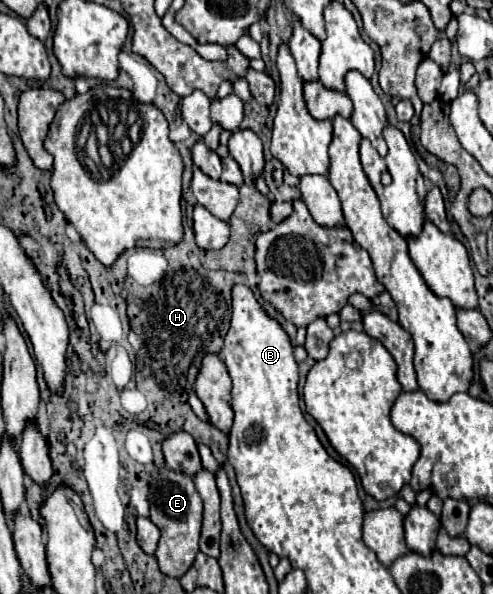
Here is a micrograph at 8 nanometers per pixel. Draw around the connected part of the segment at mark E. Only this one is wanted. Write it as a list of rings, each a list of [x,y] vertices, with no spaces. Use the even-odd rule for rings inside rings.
[[[159,468],[159,472],[149,482],[149,504],[151,522],[161,530],[161,540],[155,550],[159,570],[171,578],[183,576],[193,564],[199,552],[199,532],[203,520],[203,502],[195,490],[193,478],[183,472],[173,472],[169,468]]]

